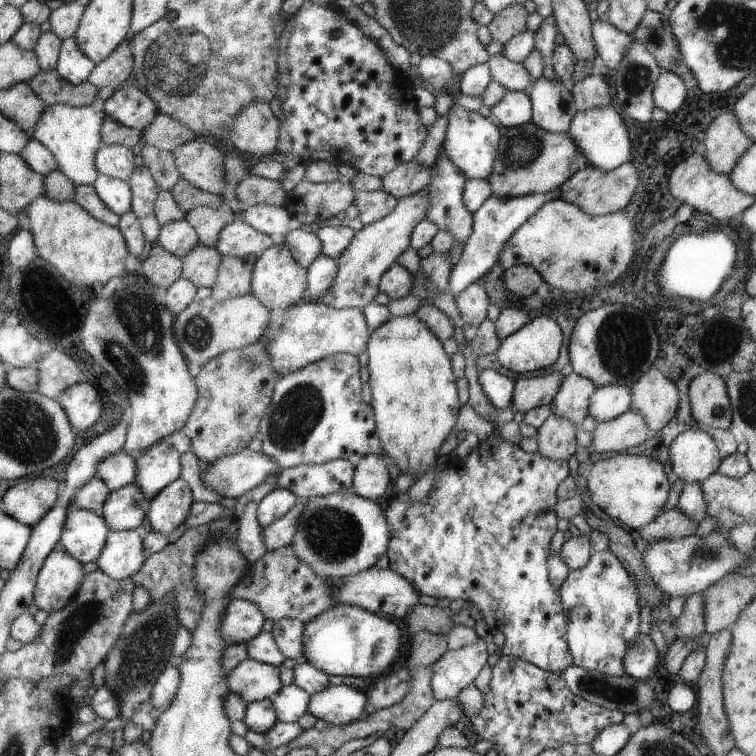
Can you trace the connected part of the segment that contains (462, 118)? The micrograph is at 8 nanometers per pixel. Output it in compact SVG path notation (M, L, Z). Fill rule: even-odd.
M456 101L446 113L449 123L439 154L450 159L468 179L487 179L494 172L495 162L498 160L501 126L481 113L482 111L465 110Z

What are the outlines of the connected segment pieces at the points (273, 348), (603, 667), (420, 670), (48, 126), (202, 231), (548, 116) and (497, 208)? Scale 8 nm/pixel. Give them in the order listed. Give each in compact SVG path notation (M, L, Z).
M300 301L286 310L272 310L270 326L258 341L266 347L280 378L298 372L314 361L330 358L336 353L348 353L358 357L367 350L371 333L363 309L358 307L337 309L320 302Z
M608 549L593 553L584 568L570 571L559 588L568 614L567 645L574 664L610 676L626 674L624 660L630 644L639 636L640 604L634 577Z
M433 665L430 667L410 667L409 671L413 676L413 683L408 691L408 694L405 694L404 700L398 704L383 708L374 712L374 714L369 714L366 718L362 719L360 722L356 722L348 725L336 725L329 726L325 731L318 731L315 727L311 729L303 730L303 733L299 734L299 737L296 737L295 740L288 742L288 748L295 749L300 747L306 747L309 749L316 749L319 746L332 746L332 748L337 749L346 744L346 742L358 738L366 738L371 734L376 734L377 732L384 732L388 736L391 734L398 735L399 733L406 732L409 728L412 728L412 725L420 716L434 704L435 698L434 693L431 691L431 676L433 673Z
M98 96L85 107L47 105L33 132L32 138L41 142L54 155L57 170L68 176L77 188L80 185L93 185L100 175L95 166L95 154L103 145L102 126L107 116L104 104Z
M224 205L215 209L199 206L187 211L185 217L198 232L200 243L207 247L214 247L222 229L237 218L233 210Z
M542 76L531 86L527 93L532 101L531 121L537 127L549 133L568 132L578 110L574 94L572 94L572 90L565 83L556 79L549 80Z
M554 189L544 194L529 194L511 199L501 199L492 196L486 199L486 202L474 213L474 226L471 230L471 236L465 242L458 263L451 270L448 285L450 292L456 297L467 286L478 282L496 262L499 263L499 254L502 246L512 236L512 233L520 225L523 225L527 218L536 214L544 204L558 198L559 190Z

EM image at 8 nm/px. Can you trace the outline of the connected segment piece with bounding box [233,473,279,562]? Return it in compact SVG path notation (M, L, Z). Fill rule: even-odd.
M276 473L275 477L264 481L263 485L258 485L251 492L236 499L235 508L233 509L237 521L235 544L250 562L257 561L267 552L264 539L261 537L263 528L257 521L257 510L259 502L278 486L279 474Z

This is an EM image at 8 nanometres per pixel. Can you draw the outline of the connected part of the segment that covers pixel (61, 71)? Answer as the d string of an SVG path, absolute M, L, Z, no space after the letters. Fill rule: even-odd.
M76 38L62 40L62 52L59 53L58 65L55 68L61 79L74 85L87 81L95 70L95 62L81 50Z

